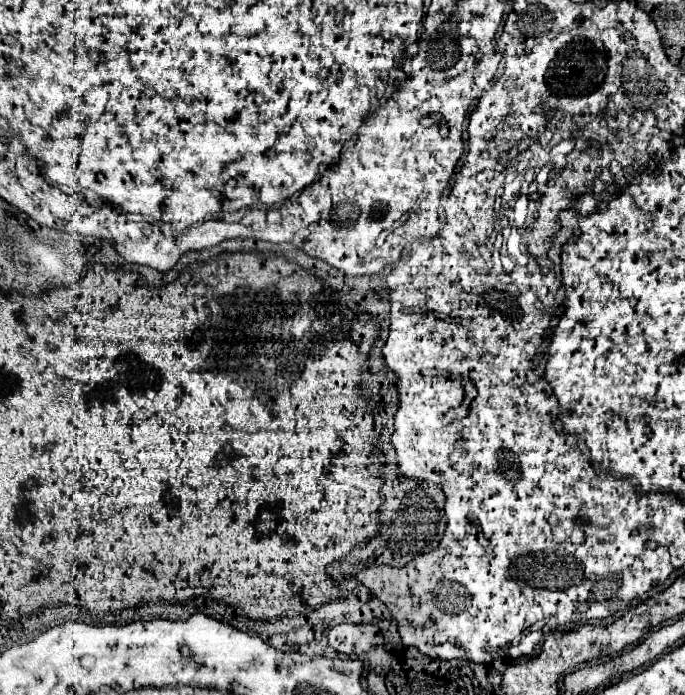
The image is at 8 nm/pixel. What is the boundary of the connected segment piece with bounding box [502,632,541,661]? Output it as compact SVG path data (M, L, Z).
M535 632L525 634L518 644L510 646L506 650L502 649L502 651L506 652L511 660L516 661L520 656L526 656L526 654L530 654L530 652L535 649L536 645L541 640L541 638L536 638L535 636L538 636Z

